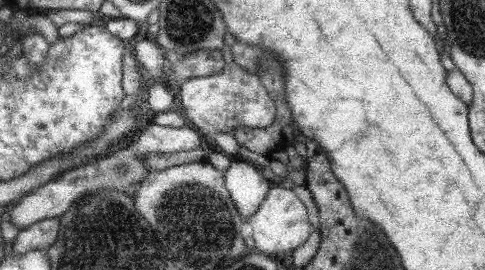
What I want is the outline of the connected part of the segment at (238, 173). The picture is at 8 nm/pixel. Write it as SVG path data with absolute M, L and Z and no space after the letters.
M236 158L231 161L227 170L227 191L231 191L231 199L235 199L235 208L243 218L254 215L261 206L265 193L269 189L269 181L263 179L247 161Z

